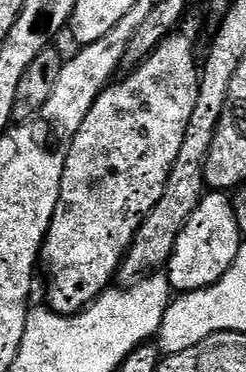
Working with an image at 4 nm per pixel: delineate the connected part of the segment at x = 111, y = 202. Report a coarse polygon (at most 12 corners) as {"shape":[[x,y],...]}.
{"shape":[[198,26],[102,91],[40,255],[78,314],[164,196],[196,112]]}

